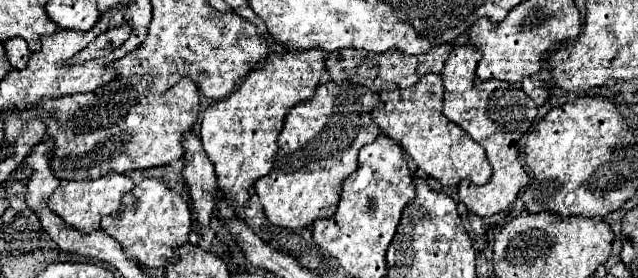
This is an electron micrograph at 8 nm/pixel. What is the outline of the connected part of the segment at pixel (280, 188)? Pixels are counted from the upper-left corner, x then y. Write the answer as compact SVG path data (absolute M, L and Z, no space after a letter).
M327 81L317 87L313 101L305 101L295 105L285 115L285 125L279 133L279 149L273 159L271 171L255 183L255 191L261 199L263 213L273 225L299 229L311 225L315 219L333 217L339 203L341 183L357 169L357 153L365 143L373 143L379 135L379 127L371 119L371 111L379 105L379 95L369 91L363 85L339 85L335 81Z

